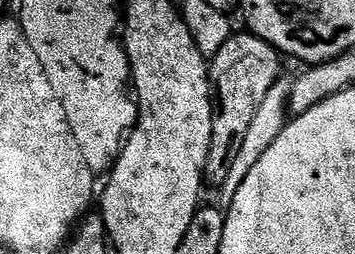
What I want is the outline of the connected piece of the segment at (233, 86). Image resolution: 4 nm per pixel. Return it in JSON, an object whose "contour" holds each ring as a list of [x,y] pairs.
{"contour":[[[250,31],[232,34],[215,56],[209,60],[209,75],[213,93],[213,138],[209,142],[209,158],[203,171],[204,181],[212,184],[212,189],[219,189],[229,178],[229,170],[241,150],[241,142],[245,142],[245,133],[253,123],[253,114],[257,114],[257,106],[265,102],[265,94],[280,79],[280,53],[269,42],[260,36],[251,35]]]}

